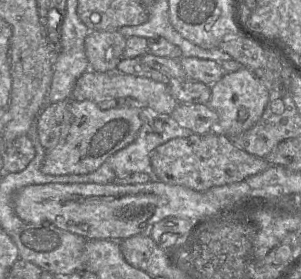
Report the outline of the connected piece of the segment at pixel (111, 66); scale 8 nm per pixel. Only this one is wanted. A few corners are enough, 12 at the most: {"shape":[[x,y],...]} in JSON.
{"shape":[[90,31],[90,68],[117,71],[127,38],[117,31]]}

